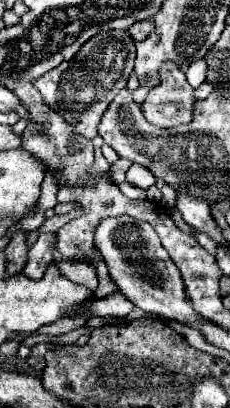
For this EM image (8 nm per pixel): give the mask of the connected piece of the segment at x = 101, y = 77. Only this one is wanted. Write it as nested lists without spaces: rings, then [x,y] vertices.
[[[102,30],[96,36],[92,36],[84,46],[74,54],[72,60],[56,66],[48,74],[40,76],[34,86],[42,94],[44,102],[56,110],[62,112],[64,120],[84,138],[92,140],[98,136],[98,122],[112,102],[112,98],[126,88],[128,76],[132,74],[136,58],[134,38],[128,34],[128,30]]]

